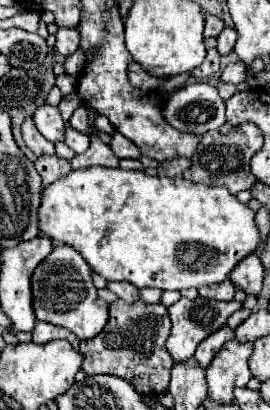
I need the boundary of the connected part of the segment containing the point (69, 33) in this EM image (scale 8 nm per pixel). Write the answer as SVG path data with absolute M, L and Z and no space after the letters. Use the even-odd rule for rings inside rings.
M58 27L54 49L56 49L60 55L68 57L68 55L72 55L72 53L78 49L78 41L80 41L78 29L72 29L72 27Z

